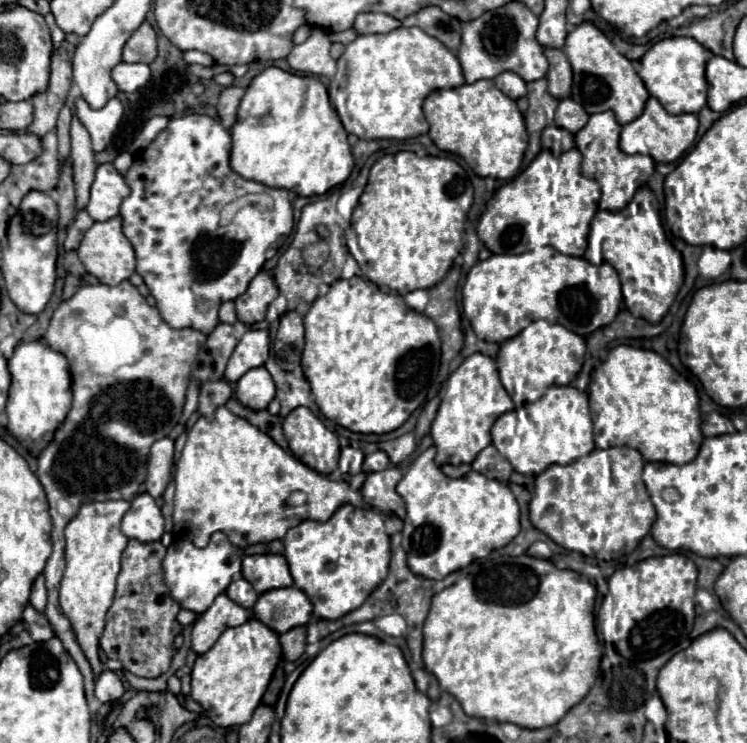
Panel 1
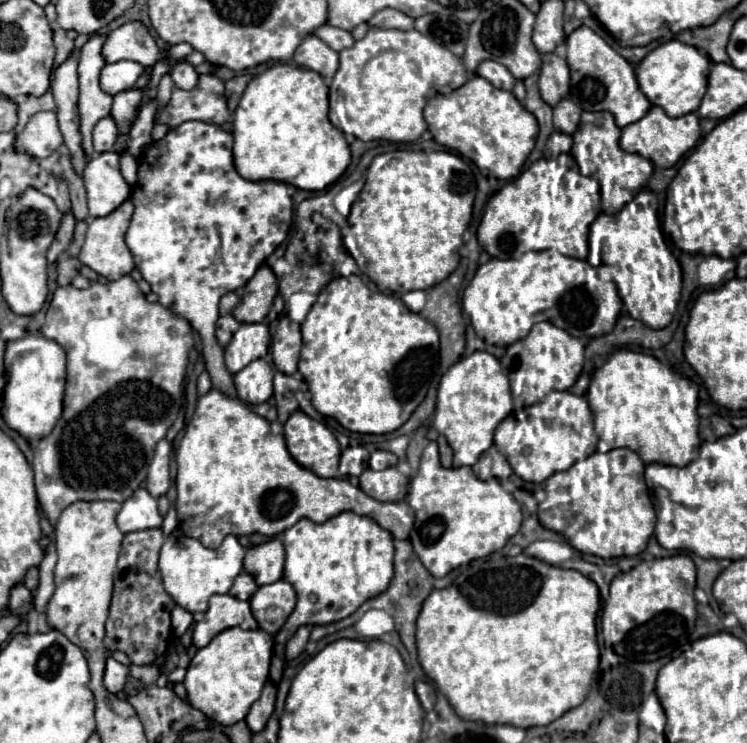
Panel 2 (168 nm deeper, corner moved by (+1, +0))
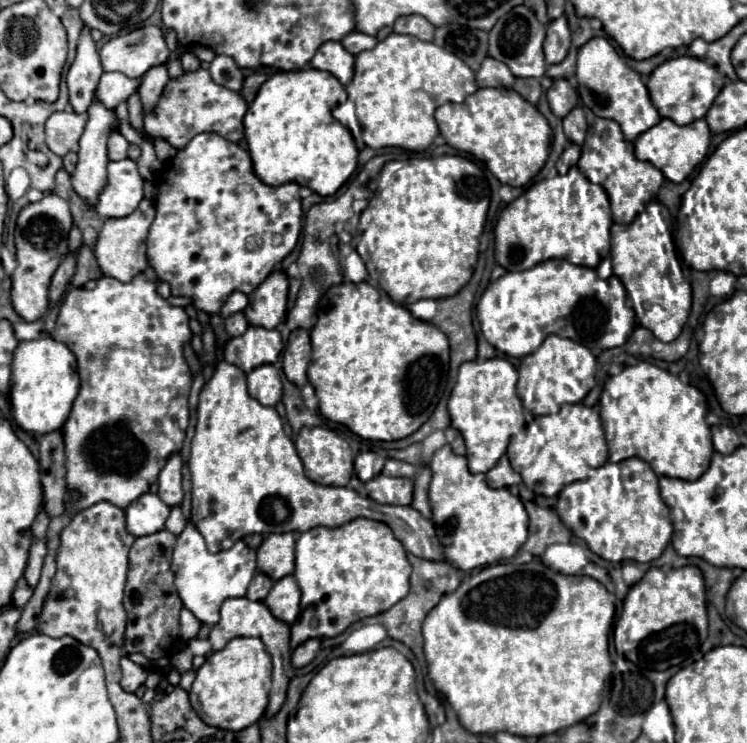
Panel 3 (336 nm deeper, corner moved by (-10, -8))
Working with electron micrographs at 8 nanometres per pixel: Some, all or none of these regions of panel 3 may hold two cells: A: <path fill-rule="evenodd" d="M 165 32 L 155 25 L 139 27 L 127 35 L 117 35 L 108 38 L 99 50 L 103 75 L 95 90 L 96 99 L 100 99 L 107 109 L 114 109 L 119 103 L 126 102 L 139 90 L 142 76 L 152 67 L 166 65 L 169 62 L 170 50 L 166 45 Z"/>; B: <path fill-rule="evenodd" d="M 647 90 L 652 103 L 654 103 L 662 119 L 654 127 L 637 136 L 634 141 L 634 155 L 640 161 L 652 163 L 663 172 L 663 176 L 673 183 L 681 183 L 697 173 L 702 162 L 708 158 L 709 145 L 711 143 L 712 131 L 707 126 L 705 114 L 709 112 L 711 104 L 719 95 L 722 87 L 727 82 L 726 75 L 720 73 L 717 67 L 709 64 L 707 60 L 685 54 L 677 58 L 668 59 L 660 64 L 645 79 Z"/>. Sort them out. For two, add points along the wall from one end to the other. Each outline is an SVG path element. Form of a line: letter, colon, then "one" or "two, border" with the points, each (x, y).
A: two, border (104, 72), (118, 71), (128, 76), (141, 77)
B: two, border (662, 118), (670, 118), (682, 125), (692, 122), (697, 118), (703, 119)

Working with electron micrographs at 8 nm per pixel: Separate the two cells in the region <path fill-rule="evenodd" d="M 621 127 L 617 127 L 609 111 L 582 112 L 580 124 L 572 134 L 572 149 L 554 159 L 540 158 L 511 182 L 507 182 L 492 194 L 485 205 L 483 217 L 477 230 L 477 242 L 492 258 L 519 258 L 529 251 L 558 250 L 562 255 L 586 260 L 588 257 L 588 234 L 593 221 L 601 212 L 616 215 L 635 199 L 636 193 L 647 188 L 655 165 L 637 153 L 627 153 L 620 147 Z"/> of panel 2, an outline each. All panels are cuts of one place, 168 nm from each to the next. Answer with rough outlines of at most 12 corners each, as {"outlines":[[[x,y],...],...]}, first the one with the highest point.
{"outlines":[[[609,111],[582,112],[570,156],[616,215],[655,165],[620,147]],[[569,152],[492,194],[477,242],[492,258],[586,260],[600,185]]]}

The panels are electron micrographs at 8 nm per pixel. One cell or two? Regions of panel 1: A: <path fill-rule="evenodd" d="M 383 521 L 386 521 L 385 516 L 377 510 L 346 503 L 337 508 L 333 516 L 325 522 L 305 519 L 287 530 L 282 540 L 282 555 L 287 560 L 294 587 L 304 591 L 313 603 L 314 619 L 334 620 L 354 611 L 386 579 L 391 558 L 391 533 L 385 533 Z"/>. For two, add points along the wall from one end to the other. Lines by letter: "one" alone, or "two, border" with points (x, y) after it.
A: one

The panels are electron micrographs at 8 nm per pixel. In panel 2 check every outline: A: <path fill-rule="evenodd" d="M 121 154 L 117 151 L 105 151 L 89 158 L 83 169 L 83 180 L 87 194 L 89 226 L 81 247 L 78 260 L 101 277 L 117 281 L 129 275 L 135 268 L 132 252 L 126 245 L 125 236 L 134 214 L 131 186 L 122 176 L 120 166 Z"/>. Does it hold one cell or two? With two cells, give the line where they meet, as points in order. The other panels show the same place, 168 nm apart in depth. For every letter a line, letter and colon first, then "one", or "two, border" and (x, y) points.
A: two, border (130, 198), (126, 198), (109, 214), (90, 219)

